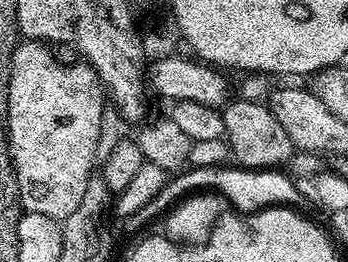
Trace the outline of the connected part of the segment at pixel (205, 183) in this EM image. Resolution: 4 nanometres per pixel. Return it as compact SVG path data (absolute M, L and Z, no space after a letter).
M222 165L219 167L197 167L185 170L173 178L168 178L166 183L149 201L143 205L142 209L136 210L131 215L124 216L122 220L124 229L129 233L135 233L142 229L143 225L151 222L170 210L181 197L185 196L189 191L197 189L215 189L219 191L229 202L233 203L238 212L252 213L254 211L264 210L267 207L274 206L296 206L297 202L302 202L302 195L299 193L294 180L285 172L277 169L258 169L258 168L242 168L229 167L230 165Z

